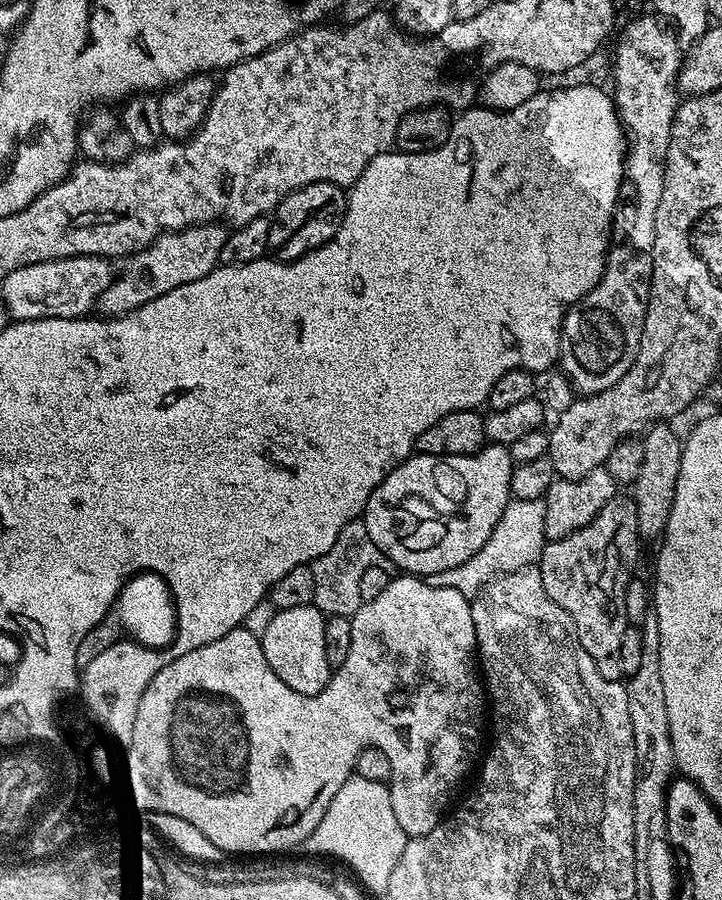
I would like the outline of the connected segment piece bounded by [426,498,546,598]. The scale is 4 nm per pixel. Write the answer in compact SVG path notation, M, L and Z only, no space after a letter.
M509 499L506 510L494 526L490 538L462 566L454 566L454 570L442 570L438 574L427 577L426 582L430 586L439 588L453 588L464 596L472 598L483 589L489 580L502 576L506 572L516 572L519 568L527 568L539 561L544 552L544 523L546 522L546 510L543 500L518 500Z

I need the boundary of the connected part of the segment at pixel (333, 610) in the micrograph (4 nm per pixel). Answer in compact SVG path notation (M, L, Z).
M354 519L343 527L326 554L320 555L310 565L315 586L313 603L327 617L346 616L350 618L360 605L357 586L359 579L362 578L362 570L368 570L370 566L389 569L391 564L385 553L370 538L363 519Z

